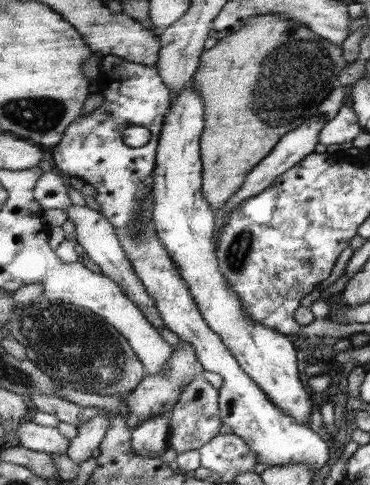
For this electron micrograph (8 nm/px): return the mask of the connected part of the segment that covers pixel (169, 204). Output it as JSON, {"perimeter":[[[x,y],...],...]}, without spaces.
{"perimeter":[[[189,81],[189,85],[172,98],[160,131],[160,165],[155,165],[151,175],[151,223],[183,275],[184,283],[199,306],[204,321],[219,334],[242,368],[281,408],[295,420],[309,425],[310,391],[304,389],[298,375],[298,351],[294,347],[294,339],[290,341],[286,334],[245,316],[241,299],[220,271],[215,241],[216,213],[202,190],[203,168],[199,141],[205,128],[203,98],[195,92],[193,83]]]}

